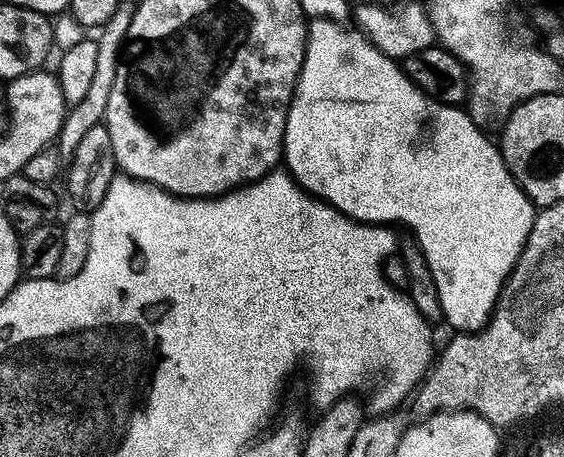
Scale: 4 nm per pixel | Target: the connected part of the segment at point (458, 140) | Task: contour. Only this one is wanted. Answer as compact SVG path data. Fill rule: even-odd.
M311 17L308 22L308 29L306 31L306 55L304 56L304 64L302 65L302 74L298 77L298 86L294 89L294 99L290 101L290 111L286 117L286 141L284 143L284 166L285 169L296 179L298 185L306 191L307 194L312 194L316 198L322 199L324 202L330 203L339 210L342 214L347 214L349 218L354 218L357 222L364 222L367 224L395 224L399 222L402 226L407 226L409 233L416 241L418 246L424 252L424 256L428 260L428 268L432 272L432 276L436 280L436 292L439 298L439 304L442 306L442 318L451 326L451 331L461 332L463 334L472 334L482 330L490 321L491 315L494 313L495 307L498 305L498 299L502 296L502 289L506 285L506 279L510 277L510 273L514 271L514 266L518 262L518 258L522 254L522 246L525 245L530 235L530 229L534 223L534 216L536 207L530 198L523 192L516 179L510 175L510 170L506 166L506 161L502 158L502 151L497 145L494 146L485 138L483 127L478 126L470 118L469 113L465 109L456 106L446 106L442 102L437 102L435 98L428 97L425 92L410 77L402 71L401 65L395 59L389 58L384 52L380 52L370 43L364 35L359 32L353 25L341 26L334 18L314 18Z

